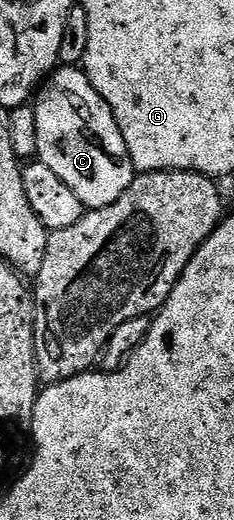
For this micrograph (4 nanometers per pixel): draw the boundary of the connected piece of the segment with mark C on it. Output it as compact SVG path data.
M63 65L55 70L42 83L32 105L36 112L36 138L38 158L41 162L48 164L48 168L52 168L52 172L56 172L56 176L60 176L60 180L64 180L64 184L68 184L68 188L76 192L87 211L99 210L120 200L120 196L124 196L124 192L135 180L134 161L128 152L128 144L124 144L124 136L114 118L112 108L91 84L85 69Z

